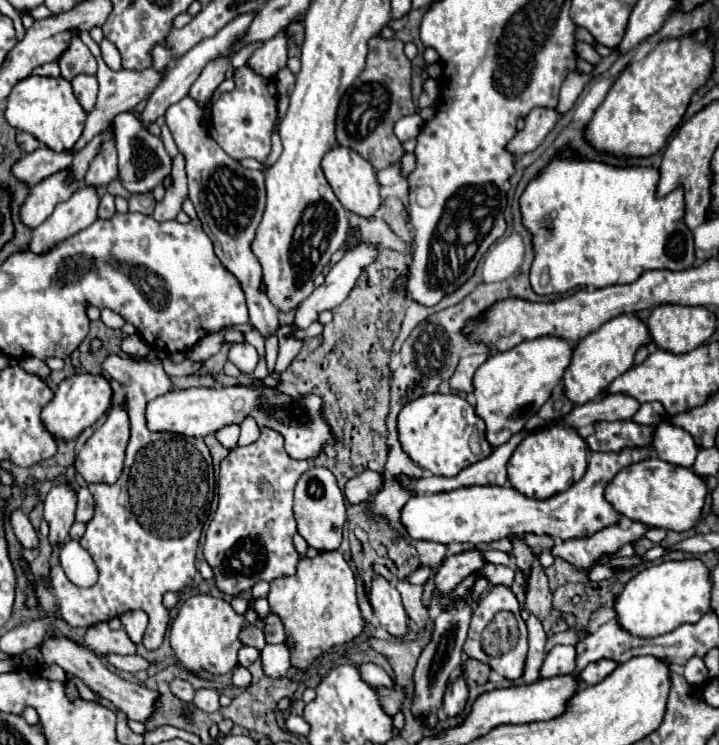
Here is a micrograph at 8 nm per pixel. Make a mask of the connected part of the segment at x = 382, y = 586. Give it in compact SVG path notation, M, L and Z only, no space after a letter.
M376 575L368 589L368 599L382 629L394 637L404 637L408 633L408 615L404 611L400 593L394 585L390 585L390 581Z

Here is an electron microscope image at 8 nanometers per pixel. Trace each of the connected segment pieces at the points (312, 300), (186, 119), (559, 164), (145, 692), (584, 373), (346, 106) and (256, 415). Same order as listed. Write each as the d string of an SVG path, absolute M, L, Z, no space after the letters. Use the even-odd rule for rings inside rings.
M366 243L346 251L344 257L330 269L326 281L298 305L292 323L298 329L306 329L318 319L320 311L338 307L348 297L348 291L352 291L360 271L372 263L372 259L376 259L376 247Z
M184 97L180 103L174 103L166 109L166 125L178 145L178 151L186 157L186 173L188 173L188 197L194 203L198 219L204 225L206 235L212 241L218 241L222 251L216 251L222 265L240 279L240 285L246 295L250 323L258 329L264 337L278 331L278 309L270 303L270 299L260 291L260 277L262 267L252 253L250 245L254 241L256 229L260 225L264 203L266 203L266 189L264 189L264 175L262 171L252 171L240 165L240 161L232 159L222 151L222 147L210 139L210 135L200 125L200 111L196 101Z
M570 149L560 151L548 165L546 169L534 179L530 181L530 185L526 187L526 191L520 197L520 209L522 209L522 217L524 217L524 225L528 225L528 231L534 235L534 249L536 249L536 259L532 263L530 269L530 283L532 289L538 295L550 295L550 293L566 293L574 287L608 287L608 285L618 285L618 283L632 283L636 281L646 269L672 269L672 271L682 271L682 269L690 269L694 265L694 239L692 239L692 231L688 231L688 227L684 225L684 195L682 189L676 189L672 193L668 193L666 197L658 199L656 197L656 185L658 185L658 171L652 167L610 167L606 163L594 163L594 161L578 161ZM548 269L550 277L548 283L542 285L542 271Z
M58 635L58 637L48 637L48 639L44 641L44 645L42 645L40 651L42 651L44 663L56 663L56 665L60 665L60 667L66 671L66 675L72 675L72 677L78 677L80 681L84 681L94 693L98 693L100 697L108 699L116 709L124 711L124 713L128 715L128 719L146 723L146 721L154 715L160 693L158 693L158 691L152 691L152 689L148 689L148 687L142 687L142 685L138 685L138 683L128 683L128 681L120 679L118 675L114 675L112 671L108 671L108 669L102 665L100 657L98 657L92 649L82 647L82 645L78 645L76 641L64 637L64 635Z
M618 315L604 323L598 331L580 339L572 351L570 365L562 375L566 397L576 405L598 399L600 391L604 391L604 387L608 387L608 383L612 383L620 371L628 371L628 367L632 367L636 349L648 339L648 327L634 315Z
M376 35L370 39L368 47L370 51L366 57L364 71L346 89L340 101L338 115L336 115L336 139L338 145L354 149L378 171L402 159L404 149L392 129L398 119L412 115L416 107L410 93L412 63L402 51L402 41L384 39Z
M252 383L252 385L230 385L230 387L190 387L190 389L174 389L168 395L156 397L154 401L148 403L146 407L146 419L148 419L148 429L150 431L172 431L188 437L206 437L210 433L216 433L228 425L240 425L246 417L252 417L258 427L270 427L278 431L284 437L284 449L292 459L316 459L322 449L336 445L338 441L334 439L334 433L330 425L324 419L324 401L318 395L302 395L302 397L290 397L280 393L276 387L268 387L262 383Z

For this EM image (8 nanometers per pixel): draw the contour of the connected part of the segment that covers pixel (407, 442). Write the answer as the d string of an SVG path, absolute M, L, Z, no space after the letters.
M430 393L406 403L398 413L398 441L404 453L432 475L456 477L462 469L480 459L480 455L470 449L472 429L466 417L460 413L460 405L468 403L458 395Z

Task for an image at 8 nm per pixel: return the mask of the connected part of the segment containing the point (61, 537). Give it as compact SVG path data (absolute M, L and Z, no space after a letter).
M56 485L50 489L44 501L44 519L48 521L50 535L48 541L52 547L58 547L66 541L68 531L74 523L76 509L76 493L66 485Z

